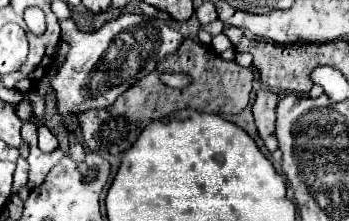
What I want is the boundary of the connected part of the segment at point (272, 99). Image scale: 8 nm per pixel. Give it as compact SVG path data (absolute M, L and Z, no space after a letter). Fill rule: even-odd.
M261 88L253 104L253 116L255 116L257 130L269 152L277 150L277 140L275 140L275 104L277 100L279 98L275 92L271 92L269 88Z

